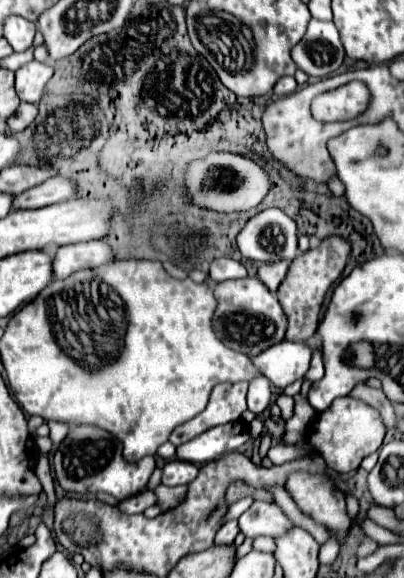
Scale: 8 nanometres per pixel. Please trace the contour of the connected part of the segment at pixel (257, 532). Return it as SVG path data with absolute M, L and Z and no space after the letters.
M255 500L251 508L245 510L239 518L239 530L247 538L255 538L255 536L275 538L285 530L289 530L291 526L293 524L277 504L263 502L263 500Z

